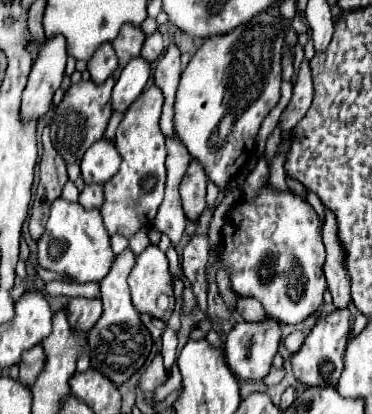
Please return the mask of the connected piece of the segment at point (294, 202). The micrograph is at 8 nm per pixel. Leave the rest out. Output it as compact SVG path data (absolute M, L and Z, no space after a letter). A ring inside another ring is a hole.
M270 184L262 186L254 200L240 198L238 204L226 214L226 222L222 226L222 260L230 274L230 284L236 294L254 296L264 306L268 318L280 324L298 324L304 318L312 316L324 302L326 292L326 276L324 276L324 260L326 246L322 240L322 220L316 210L292 190L276 190ZM270 262L270 274L262 274L264 266Z

